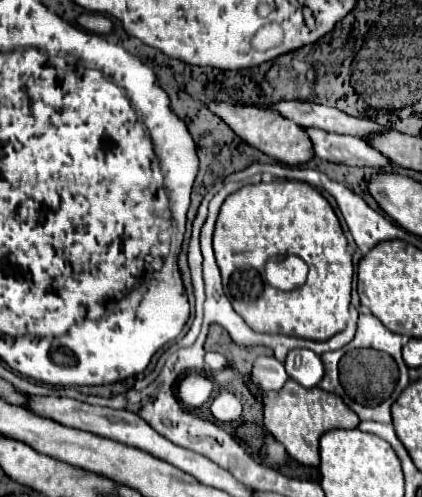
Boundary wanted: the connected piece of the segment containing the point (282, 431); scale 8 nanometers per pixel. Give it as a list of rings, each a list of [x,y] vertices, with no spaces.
[[[288,380],[280,392],[268,392],[264,396],[264,426],[286,448],[286,452],[306,466],[320,466],[318,440],[322,434],[336,428],[356,428],[358,416],[342,402],[340,396],[324,392],[322,388],[304,388],[294,380]]]

